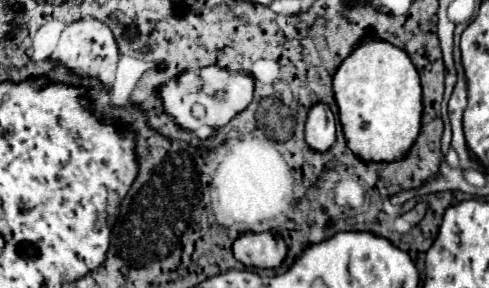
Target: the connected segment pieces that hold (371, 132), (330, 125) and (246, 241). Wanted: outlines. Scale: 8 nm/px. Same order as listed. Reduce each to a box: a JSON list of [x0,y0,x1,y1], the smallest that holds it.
[[332,40,422,162],[306,102,336,152],[232,232,288,268]]

